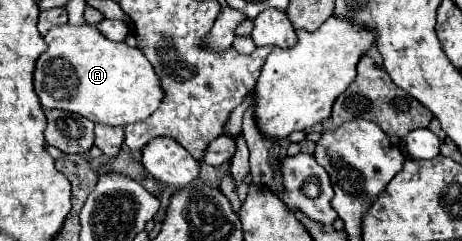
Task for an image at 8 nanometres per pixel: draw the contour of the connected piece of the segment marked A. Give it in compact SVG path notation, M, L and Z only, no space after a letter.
M91 25L53 27L45 35L45 39L49 47L45 53L41 53L35 65L35 91L45 109L63 109L83 115L93 123L105 123L109 127L125 127L131 123L145 121L163 103L165 91L161 87L161 79L155 73L153 65L137 47L109 41L97 27Z

